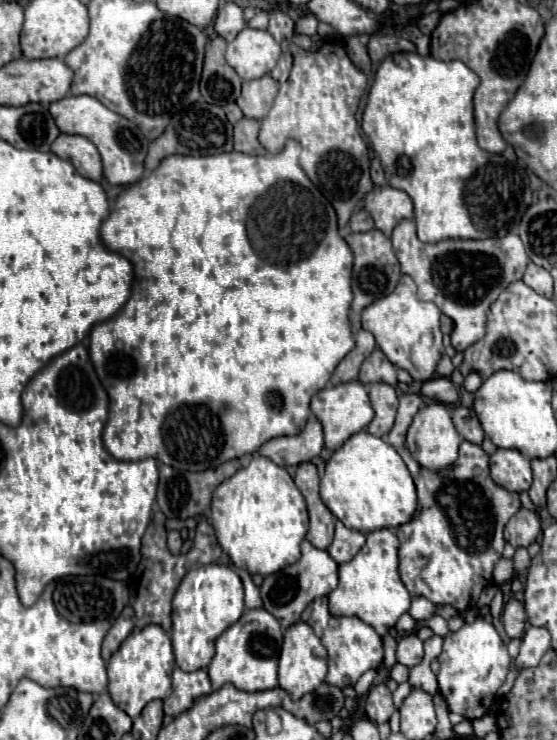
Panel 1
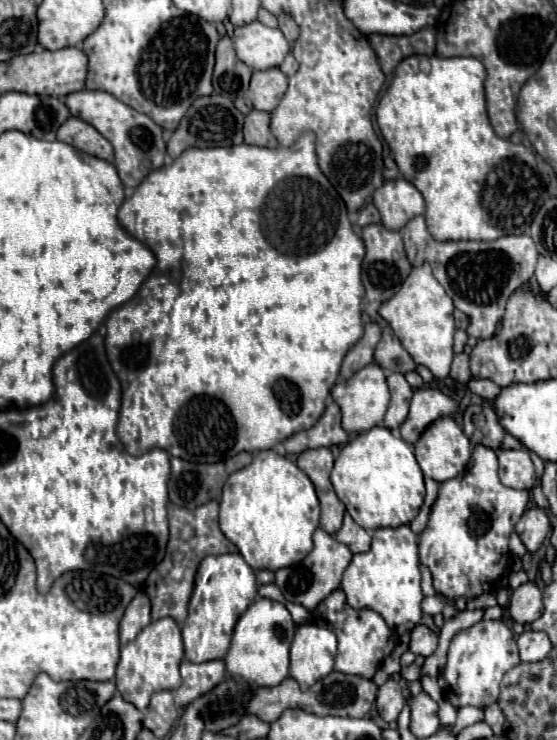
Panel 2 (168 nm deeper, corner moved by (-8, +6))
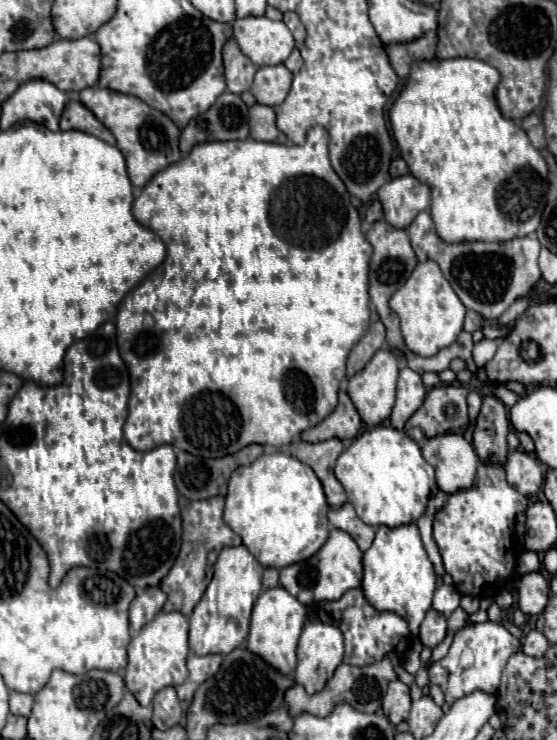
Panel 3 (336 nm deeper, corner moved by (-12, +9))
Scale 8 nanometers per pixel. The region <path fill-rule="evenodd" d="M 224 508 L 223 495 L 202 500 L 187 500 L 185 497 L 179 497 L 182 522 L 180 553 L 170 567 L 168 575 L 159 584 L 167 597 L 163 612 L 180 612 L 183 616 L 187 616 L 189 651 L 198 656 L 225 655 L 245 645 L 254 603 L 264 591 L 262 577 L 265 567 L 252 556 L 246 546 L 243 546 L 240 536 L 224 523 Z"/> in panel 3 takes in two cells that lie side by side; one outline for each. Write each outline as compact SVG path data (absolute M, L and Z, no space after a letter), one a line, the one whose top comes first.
M223 495L202 500L187 500L185 497L179 497L182 522L181 547L168 575L159 584L167 597L163 612L180 612L183 616L190 617L211 580L213 567L220 551L225 547L243 545L240 536L224 523L224 508Z
M246 546L225 547L217 556L211 580L194 607L189 621L189 651L198 656L229 654L246 643L251 613L256 599L264 591L262 577L265 567Z

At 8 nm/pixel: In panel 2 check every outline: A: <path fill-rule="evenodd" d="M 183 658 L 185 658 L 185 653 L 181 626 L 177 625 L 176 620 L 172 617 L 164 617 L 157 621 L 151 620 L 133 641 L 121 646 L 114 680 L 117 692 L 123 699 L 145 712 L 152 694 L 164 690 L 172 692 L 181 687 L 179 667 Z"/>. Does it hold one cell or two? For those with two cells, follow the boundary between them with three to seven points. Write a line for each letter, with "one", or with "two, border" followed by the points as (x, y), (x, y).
A: one

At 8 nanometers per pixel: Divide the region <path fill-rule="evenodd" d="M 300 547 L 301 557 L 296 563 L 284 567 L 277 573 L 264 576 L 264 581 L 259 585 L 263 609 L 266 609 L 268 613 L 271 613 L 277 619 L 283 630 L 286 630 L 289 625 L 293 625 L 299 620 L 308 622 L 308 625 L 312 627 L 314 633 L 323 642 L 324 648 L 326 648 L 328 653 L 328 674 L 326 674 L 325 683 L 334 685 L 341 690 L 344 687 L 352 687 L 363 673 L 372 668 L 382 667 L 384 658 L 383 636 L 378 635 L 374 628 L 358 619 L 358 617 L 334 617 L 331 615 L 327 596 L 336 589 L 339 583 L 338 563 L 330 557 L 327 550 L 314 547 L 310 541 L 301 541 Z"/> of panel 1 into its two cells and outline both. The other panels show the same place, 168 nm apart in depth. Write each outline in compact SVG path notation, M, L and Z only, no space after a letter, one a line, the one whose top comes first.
M307 540L301 541L300 547L301 557L296 563L264 576L264 581L259 585L263 609L277 619L283 630L301 620L302 612L309 603L318 597L328 596L339 583L338 563L327 550L318 549Z
M327 596L318 597L309 603L302 612L301 620L308 622L327 650L328 674L326 674L325 683L328 685L334 685L341 690L344 687L352 687L363 673L372 668L382 667L384 658L383 636L378 635L374 628L358 617L334 617L331 615Z

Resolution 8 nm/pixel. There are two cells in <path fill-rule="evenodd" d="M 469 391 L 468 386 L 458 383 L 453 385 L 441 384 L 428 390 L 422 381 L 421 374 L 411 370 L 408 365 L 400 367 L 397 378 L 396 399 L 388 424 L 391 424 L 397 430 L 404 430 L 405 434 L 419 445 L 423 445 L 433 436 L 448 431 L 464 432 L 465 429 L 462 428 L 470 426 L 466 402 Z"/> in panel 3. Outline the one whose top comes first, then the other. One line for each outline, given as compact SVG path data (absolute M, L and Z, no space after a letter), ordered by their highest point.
M408 365L400 367L397 378L396 399L388 424L397 430L404 430L406 421L420 408L427 396L421 374L414 372Z
M458 383L453 385L437 385L427 391L427 396L420 408L414 412L412 417L406 421L405 434L416 441L417 444L423 445L432 438L444 434L448 431L456 433L464 432L464 426L470 426L470 418L468 417L468 406L466 397L468 396L470 388Z

